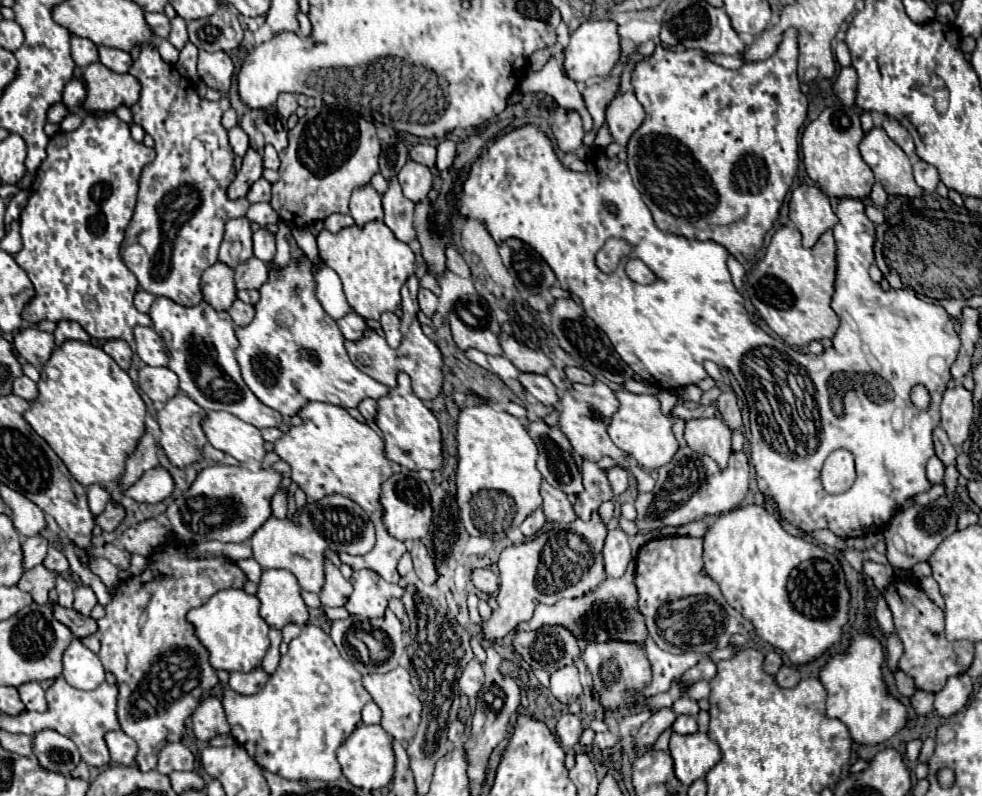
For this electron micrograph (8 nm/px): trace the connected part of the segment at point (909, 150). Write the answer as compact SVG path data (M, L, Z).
M885 117L885 121L883 121L883 125L881 125L883 129L885 129L885 133L907 153L907 155L913 155L915 153L915 145L913 145L913 139L911 139L911 135L909 135L909 131L899 123L899 121L895 121L895 119L889 119L889 117Z

